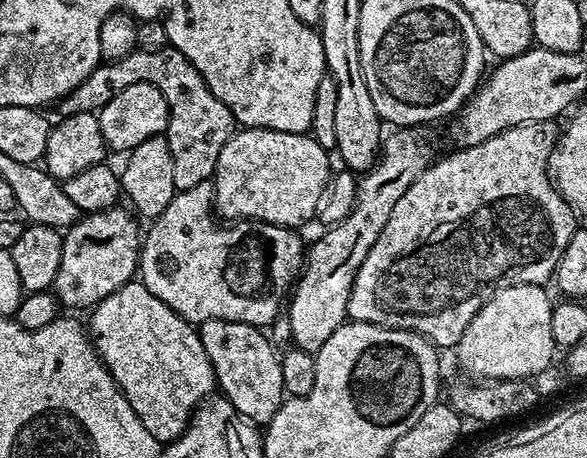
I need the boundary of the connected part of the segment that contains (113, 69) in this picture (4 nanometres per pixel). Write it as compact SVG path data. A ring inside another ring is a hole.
M171 46L162 50L142 50L126 54L126 58L101 62L101 64L89 74L86 82L82 82L63 100L59 101L58 109L61 117L74 116L78 112L93 111L92 96L107 98L126 90L126 86L136 84L139 81L152 84L168 99L168 145L170 146L170 158L174 158L174 186L177 192L190 190L190 186L198 186L203 180L212 180L218 154L222 154L222 146L237 131L236 119L210 94L202 74L194 70L192 63L186 58L186 54L179 52Z

